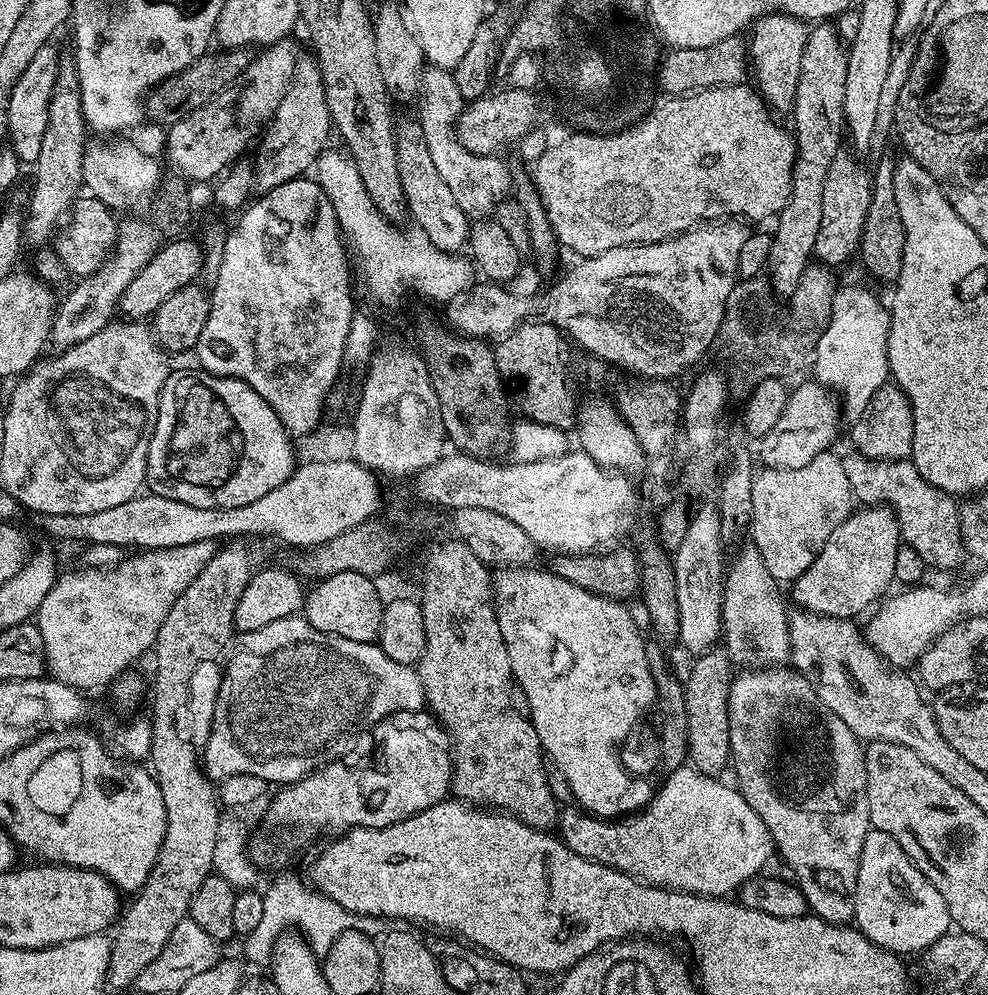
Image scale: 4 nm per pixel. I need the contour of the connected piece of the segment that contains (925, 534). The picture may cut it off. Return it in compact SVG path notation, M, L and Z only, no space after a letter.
M859 454L843 457L846 478L850 478L853 497L864 506L891 508L900 527L900 539L910 545L929 569L956 568L966 560L960 510L949 492L930 486L911 459L871 460Z

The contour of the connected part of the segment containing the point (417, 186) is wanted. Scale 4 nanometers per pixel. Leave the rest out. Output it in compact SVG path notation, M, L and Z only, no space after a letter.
M415 119L399 121L396 129L396 153L398 154L398 174L402 178L404 203L407 215L416 219L415 227L438 250L460 254L468 247L470 217L458 206L454 194L446 186L442 174L438 174L426 146L424 132Z

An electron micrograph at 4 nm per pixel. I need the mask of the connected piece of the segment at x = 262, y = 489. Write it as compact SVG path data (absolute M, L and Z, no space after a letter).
M195 370L196 372L176 372L164 379L158 402L158 418L154 422L154 434L150 438L150 450L146 454L146 484L153 493L163 498L172 498L177 502L186 502L187 505L202 508L242 507L247 503L255 502L264 494L270 493L290 478L298 465L298 459L292 453L293 441L284 431L282 422L276 411L270 407L262 397L256 393L246 382L235 380L229 376L215 376L213 372Z

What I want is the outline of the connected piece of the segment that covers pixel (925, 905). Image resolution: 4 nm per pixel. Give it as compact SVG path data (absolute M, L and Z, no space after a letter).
M877 828L869 830L862 846L854 890L854 924L867 940L897 954L923 953L934 942L949 935L953 927L950 910L946 910L942 894L934 890L895 838Z

